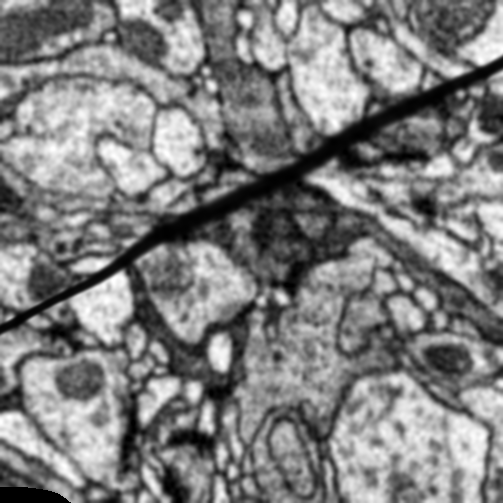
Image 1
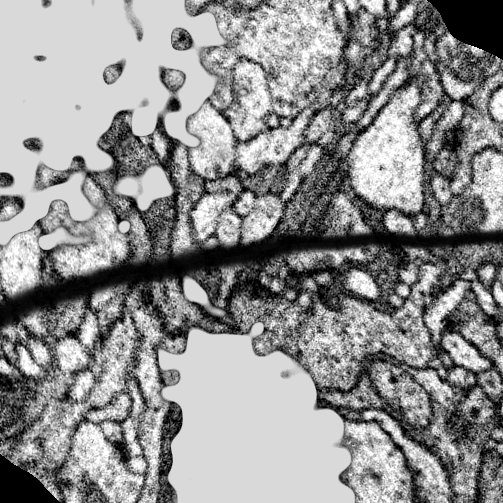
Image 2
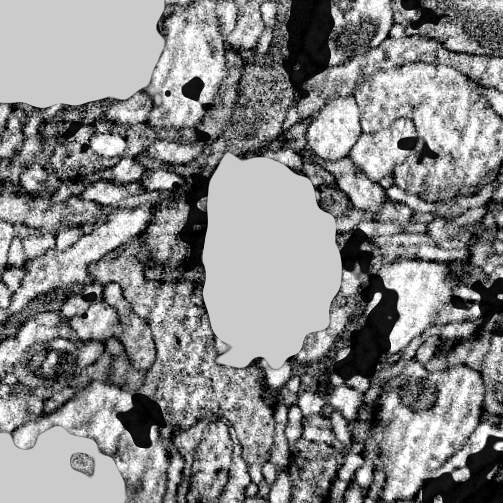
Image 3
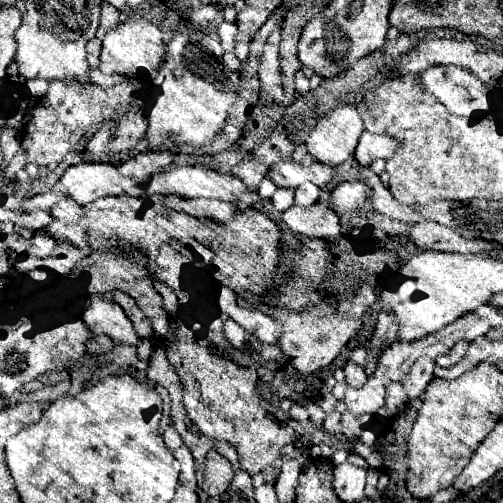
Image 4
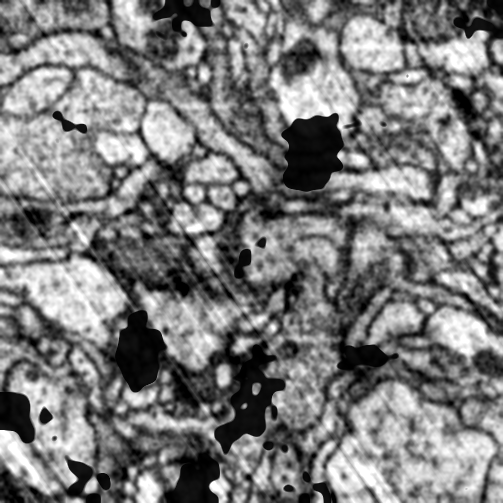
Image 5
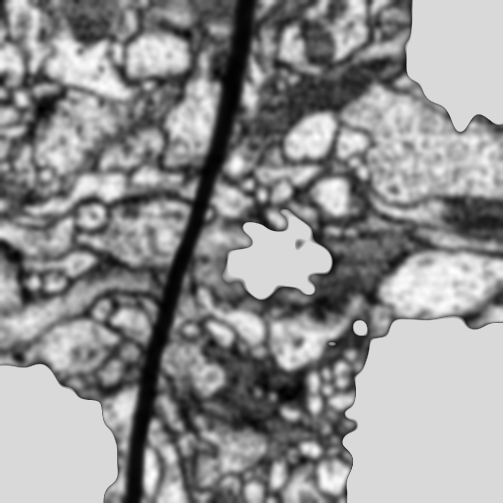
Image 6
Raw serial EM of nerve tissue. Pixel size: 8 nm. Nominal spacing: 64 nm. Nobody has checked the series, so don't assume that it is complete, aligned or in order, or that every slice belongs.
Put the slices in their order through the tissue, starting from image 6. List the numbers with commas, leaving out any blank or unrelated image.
6, 4, 5, 2, 3, 1

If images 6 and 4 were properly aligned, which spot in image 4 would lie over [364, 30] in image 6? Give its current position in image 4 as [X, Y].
[380, 33]

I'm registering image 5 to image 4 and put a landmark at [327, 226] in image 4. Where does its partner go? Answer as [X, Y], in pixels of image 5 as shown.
[175, 226]

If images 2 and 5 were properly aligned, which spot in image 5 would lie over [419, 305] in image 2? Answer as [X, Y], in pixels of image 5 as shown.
[207, 430]

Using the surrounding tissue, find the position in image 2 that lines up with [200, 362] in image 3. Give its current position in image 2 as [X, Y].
[307, 339]

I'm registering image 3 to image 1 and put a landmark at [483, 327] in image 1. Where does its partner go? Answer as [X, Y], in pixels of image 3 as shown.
[17, 331]

